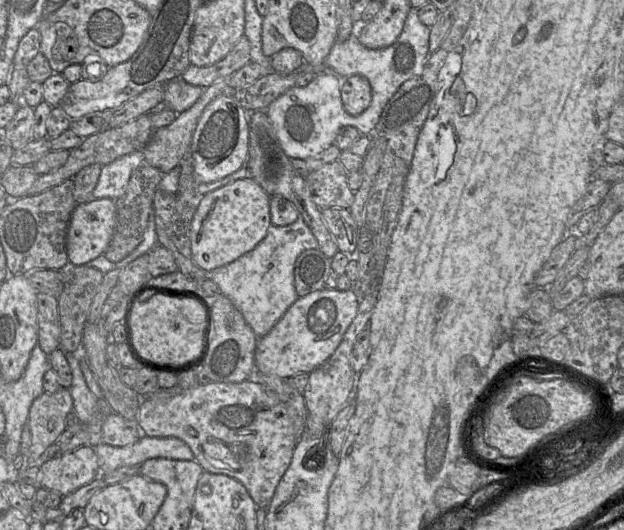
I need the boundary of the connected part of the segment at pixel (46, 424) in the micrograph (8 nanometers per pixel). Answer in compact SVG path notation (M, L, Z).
M61 387L54 393L43 392L31 404L28 425L31 446L24 455L20 469L39 466L42 455L66 429L66 418L73 411L73 400L68 389Z

